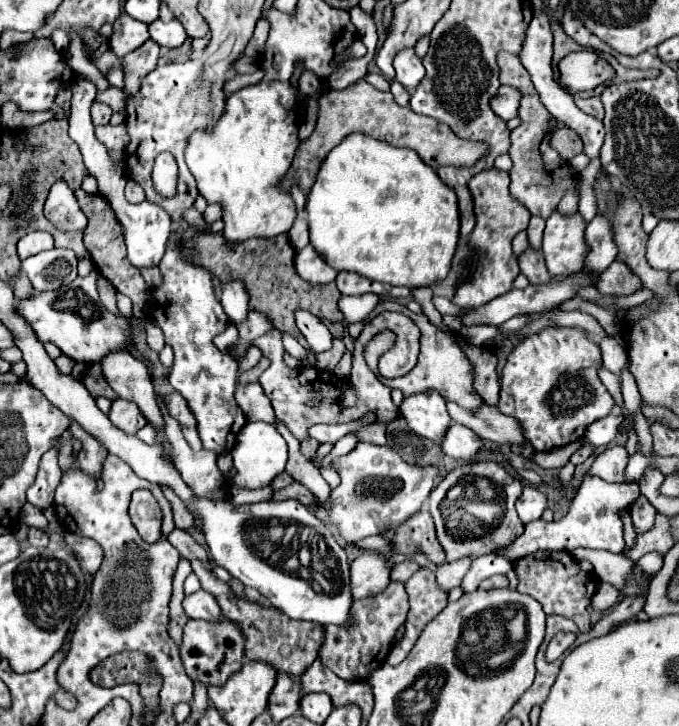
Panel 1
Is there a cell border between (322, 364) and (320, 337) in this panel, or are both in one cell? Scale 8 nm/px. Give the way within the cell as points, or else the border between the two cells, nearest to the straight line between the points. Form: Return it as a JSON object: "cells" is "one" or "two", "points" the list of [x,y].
{"cells":"two","points":[[316,353],[323,353],[327,350],[330,350],[335,339]]}

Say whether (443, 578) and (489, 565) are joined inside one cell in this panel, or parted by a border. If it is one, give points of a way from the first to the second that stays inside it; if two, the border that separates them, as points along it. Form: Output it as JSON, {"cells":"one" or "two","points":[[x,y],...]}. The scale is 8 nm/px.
{"cells":"two","points":[[461,585],[461,582],[463,581],[465,574],[469,571],[470,565],[473,563],[474,557]]}

